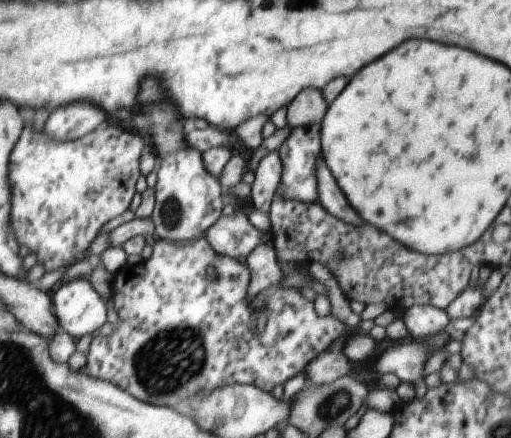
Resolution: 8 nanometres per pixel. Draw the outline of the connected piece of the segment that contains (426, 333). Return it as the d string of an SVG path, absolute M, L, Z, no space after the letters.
M413 305L402 312L401 318L413 340L425 339L449 328L451 320L445 310L431 305Z

